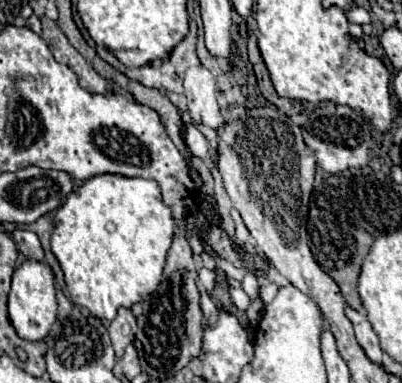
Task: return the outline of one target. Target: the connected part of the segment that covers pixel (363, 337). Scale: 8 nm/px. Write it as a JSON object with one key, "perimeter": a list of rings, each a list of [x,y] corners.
{"perimeter":[[[349,306],[345,308],[345,314],[347,314],[347,318],[353,322],[357,342],[359,342],[359,346],[365,350],[367,358],[369,358],[373,364],[383,366],[383,362],[381,362],[381,360],[383,360],[383,350],[381,350],[381,346],[379,346],[379,338],[377,338],[377,334],[373,332],[369,320],[367,320],[363,314],[359,314],[359,312],[355,312],[353,308],[349,308]]]}

